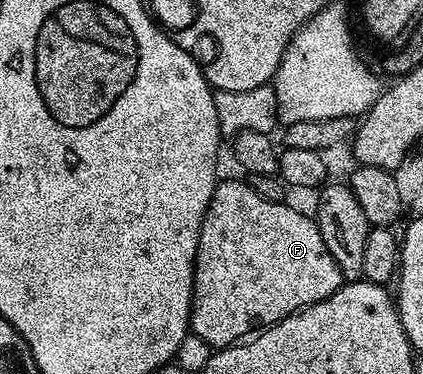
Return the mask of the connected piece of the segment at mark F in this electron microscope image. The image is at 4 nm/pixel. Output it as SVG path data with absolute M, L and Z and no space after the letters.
M230 178L227 182L222 180L215 185L212 192L212 200L208 204L206 215L200 228L200 244L194 261L194 303L190 309L191 331L196 336L200 336L200 340L207 342L211 348L221 348L241 343L247 336L253 335L256 328L269 328L280 319L296 313L297 310L302 310L305 306L311 306L328 296L332 296L344 285L340 268L336 264L336 260L332 260L332 252L328 252L328 248L324 244L324 236L320 236L320 228L317 221L311 215L309 218L308 215L301 214L300 211L293 210L292 207L286 205L285 201L273 202L272 200L264 200L264 196L257 194L250 187L249 181L246 180L237 182L236 179Z

